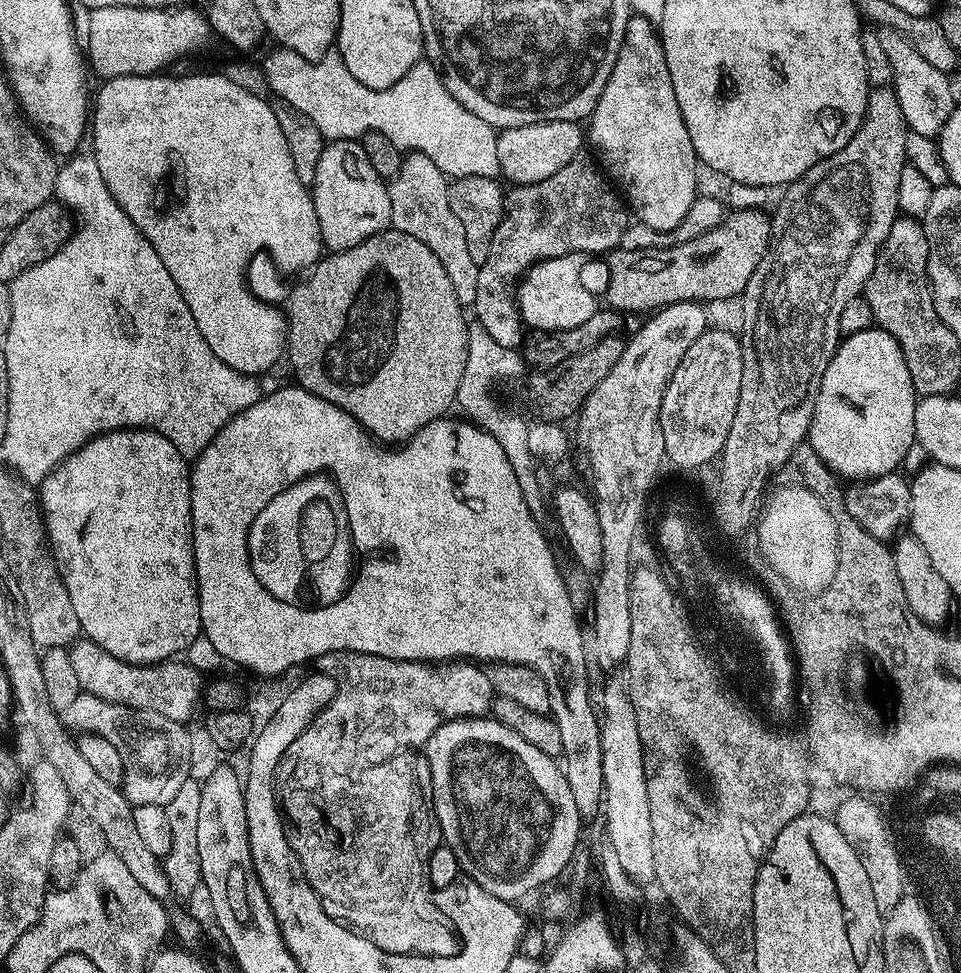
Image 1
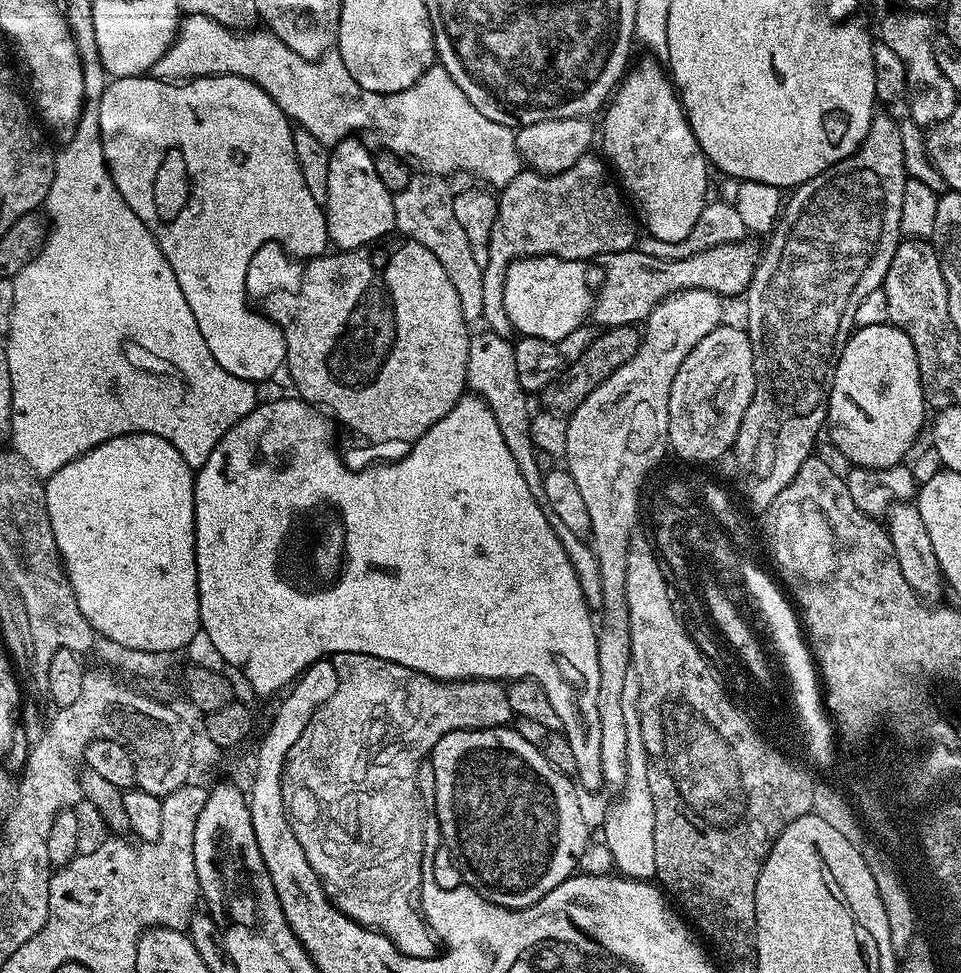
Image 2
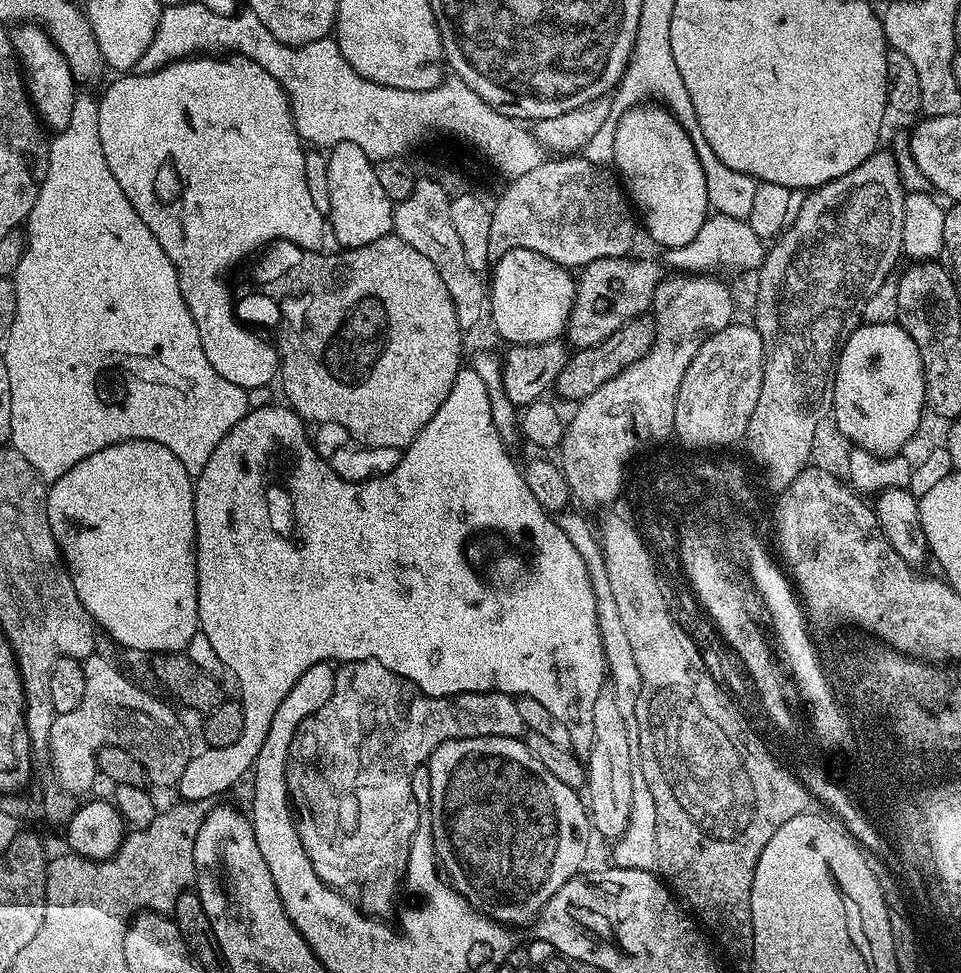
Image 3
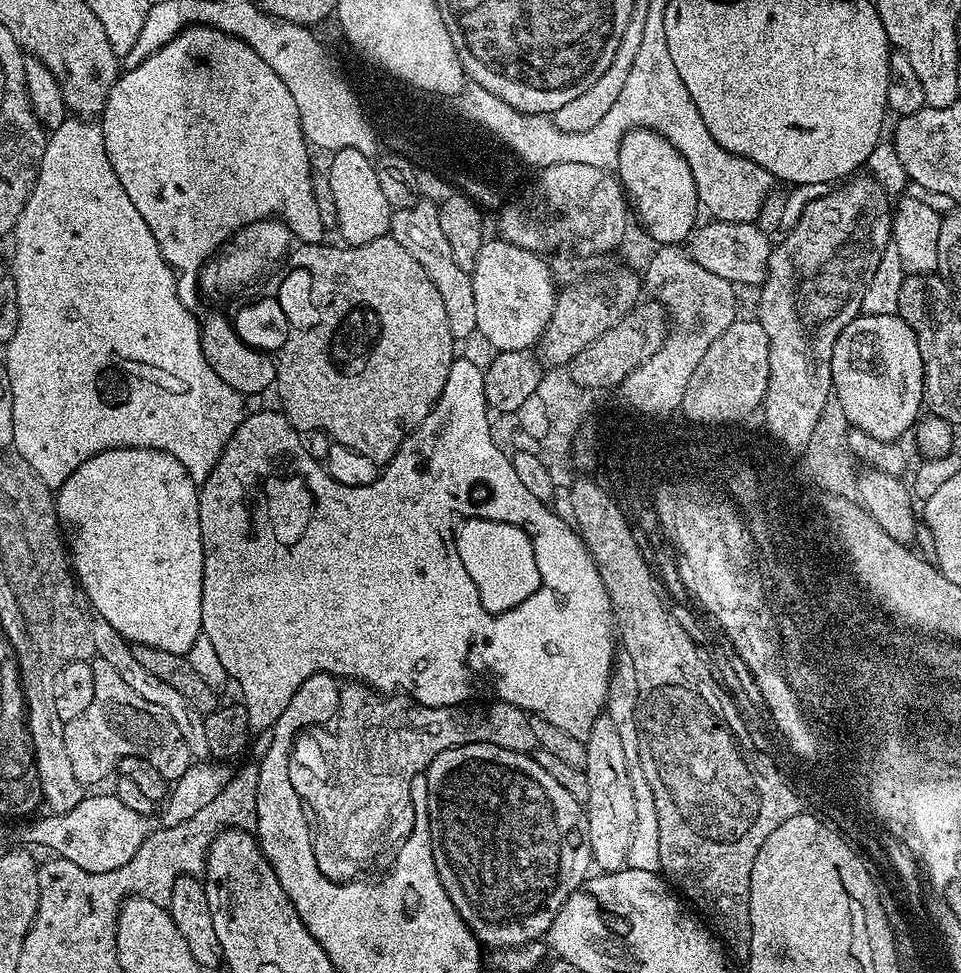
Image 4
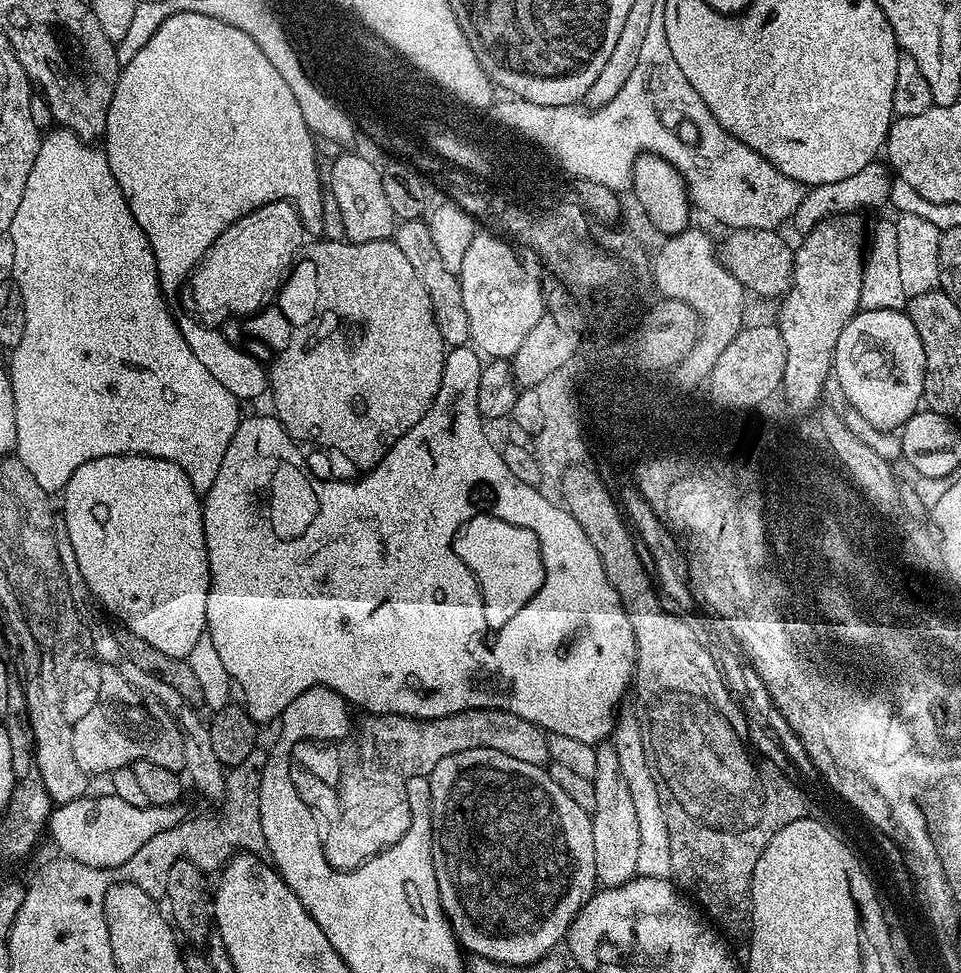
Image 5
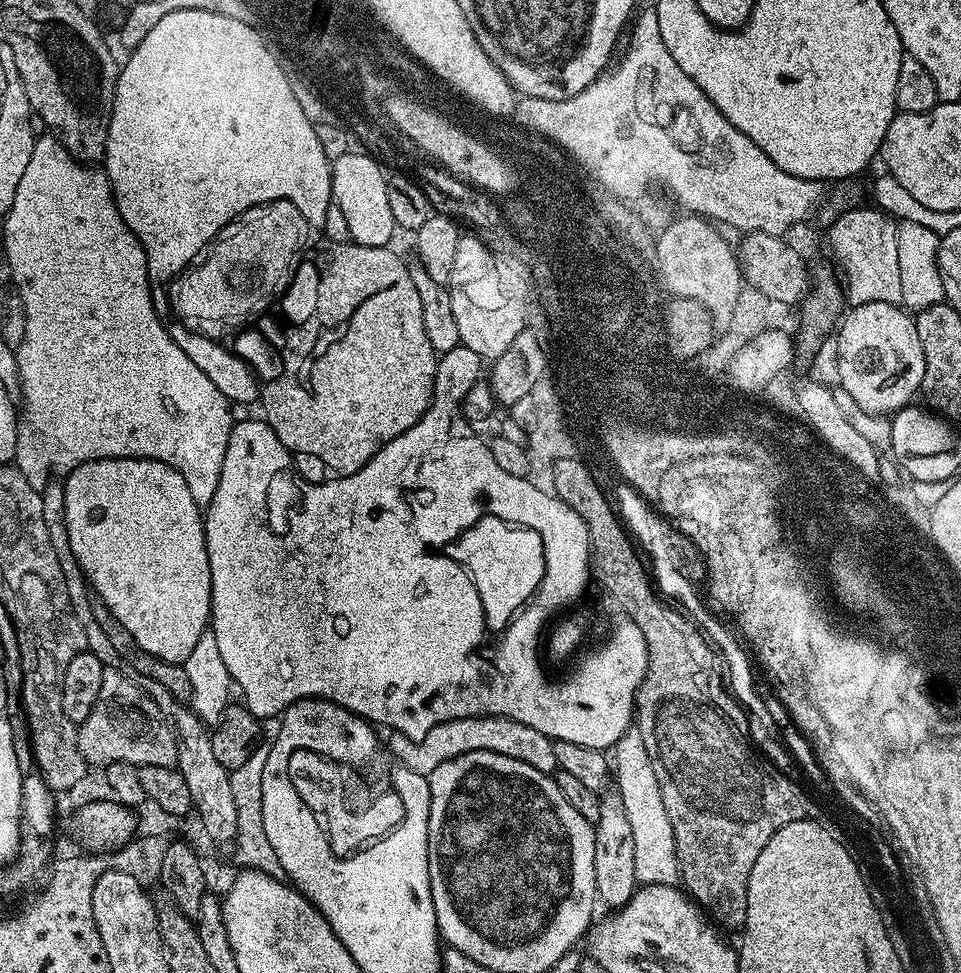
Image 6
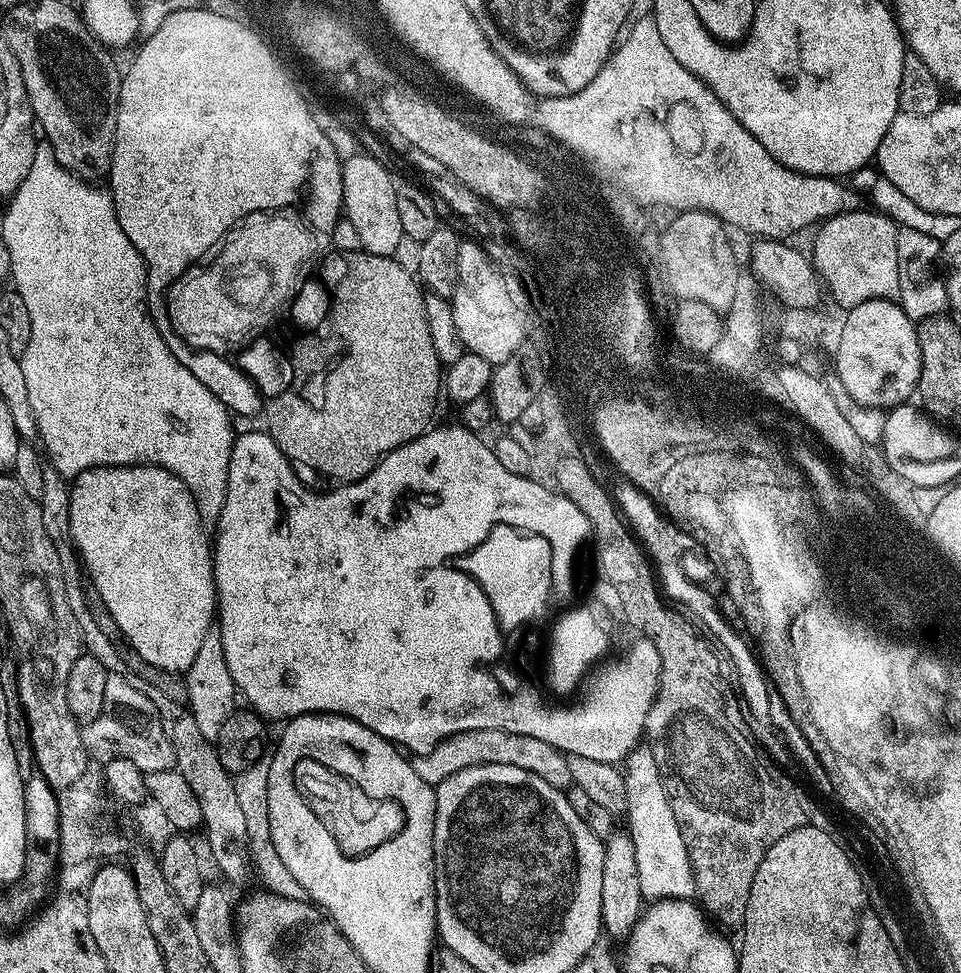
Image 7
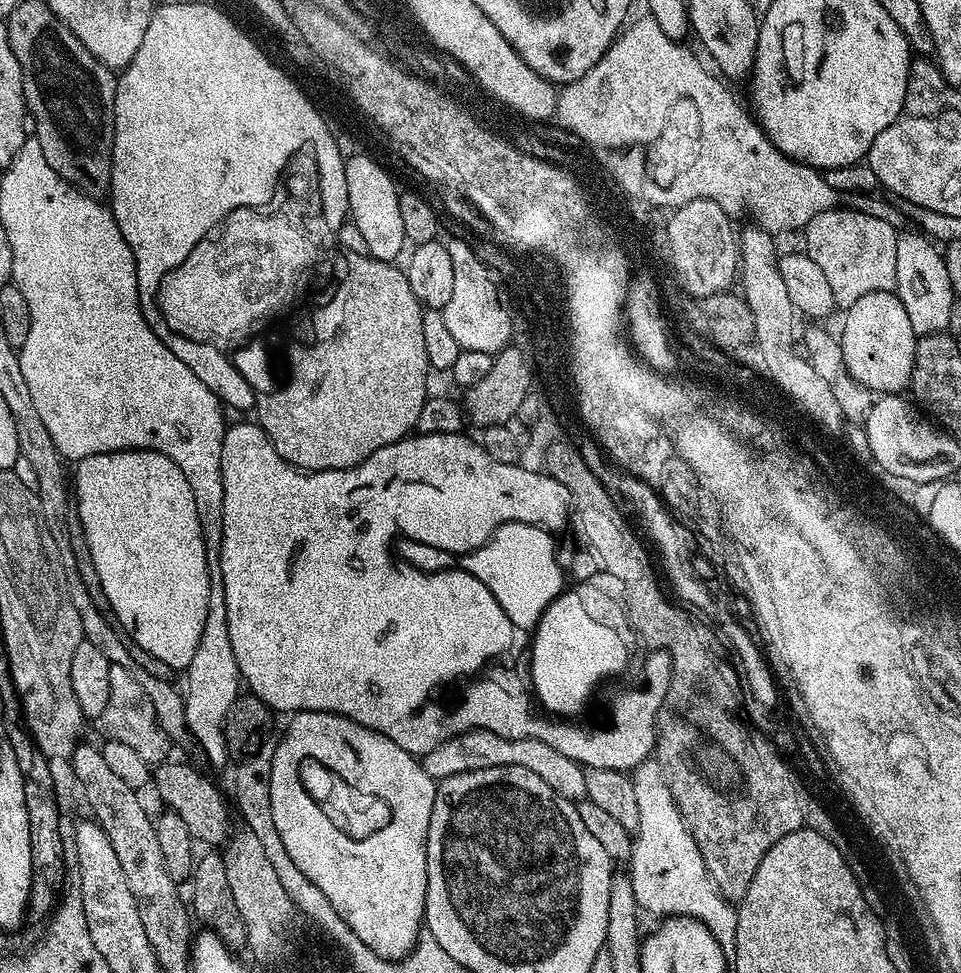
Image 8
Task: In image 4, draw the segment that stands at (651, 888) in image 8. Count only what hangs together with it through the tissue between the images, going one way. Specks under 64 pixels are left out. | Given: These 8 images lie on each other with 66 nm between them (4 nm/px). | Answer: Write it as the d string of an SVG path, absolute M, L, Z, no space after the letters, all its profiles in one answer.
M619 649L613 657L610 682L606 685L606 714L618 726L618 734L622 737L622 747L626 750L626 762L630 770L630 786L634 786L634 806L636 807L636 829L634 842L630 846L627 867L634 870L661 871L658 858L658 810L654 806L654 794L650 790L650 782L646 782L646 774L642 774L640 765L640 721L636 714L638 706L638 674L634 670L634 662L628 651Z

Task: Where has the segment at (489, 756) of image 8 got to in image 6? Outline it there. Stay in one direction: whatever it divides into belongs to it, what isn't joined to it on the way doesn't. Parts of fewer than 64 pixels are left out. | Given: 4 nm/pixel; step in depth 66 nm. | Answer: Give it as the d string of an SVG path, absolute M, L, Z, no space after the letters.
M471 716L465 720L451 720L449 724L439 724L432 729L430 742L404 740L402 746L405 760L403 763L411 771L423 776L428 776L432 769L442 766L442 762L467 752L493 752L506 758L518 758L518 762L526 762L534 766L534 770L549 774L555 773L558 768L554 758L554 741L549 736L501 716Z

